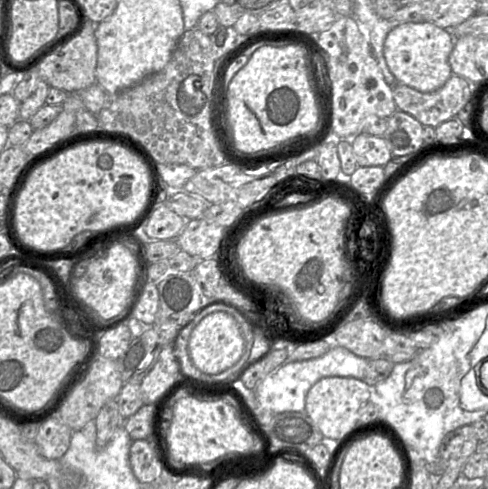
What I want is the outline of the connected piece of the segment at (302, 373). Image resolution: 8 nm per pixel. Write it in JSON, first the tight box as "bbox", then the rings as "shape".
{"bbox":[255,346,369,412],"shape":[[[332,346],[324,355],[290,362],[269,373],[255,388],[259,404],[274,412],[305,411],[306,395],[310,388],[320,379],[330,376],[354,377],[365,379],[369,359],[360,357],[341,346]]]}

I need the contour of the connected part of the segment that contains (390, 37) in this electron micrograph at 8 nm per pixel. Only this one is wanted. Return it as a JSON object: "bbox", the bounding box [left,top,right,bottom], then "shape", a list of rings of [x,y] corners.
{"bbox":[383,21,454,92],"shape":[[[431,21],[408,22],[394,26],[388,33],[383,54],[397,83],[403,83],[421,92],[433,92],[441,88],[453,74],[449,56],[454,47],[454,40],[450,30]]]}

